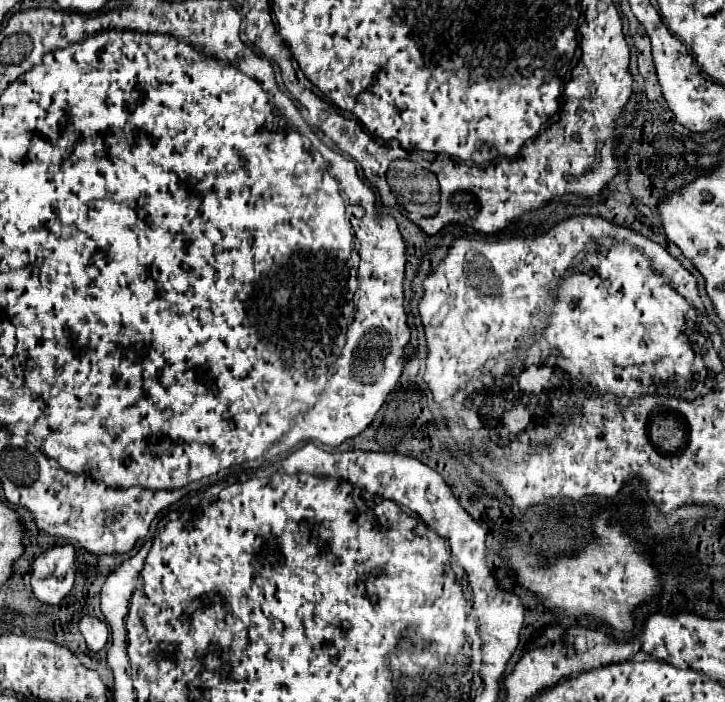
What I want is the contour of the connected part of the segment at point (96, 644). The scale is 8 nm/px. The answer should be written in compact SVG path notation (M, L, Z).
M90 615L82 617L80 619L80 631L82 631L90 651L98 653L98 651L102 651L106 647L106 643L108 643L108 627L100 619L90 617Z

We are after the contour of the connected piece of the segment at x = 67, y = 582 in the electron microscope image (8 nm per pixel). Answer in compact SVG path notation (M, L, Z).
M52 547L32 565L32 593L40 603L58 605L70 593L74 577L74 547Z

